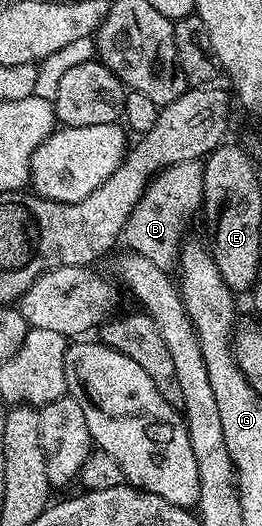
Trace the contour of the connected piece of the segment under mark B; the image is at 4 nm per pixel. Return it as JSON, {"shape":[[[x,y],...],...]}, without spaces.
{"shape":[[[185,162],[179,166],[162,171],[150,181],[144,196],[136,204],[136,208],[128,216],[126,226],[122,230],[122,238],[131,251],[143,254],[152,264],[156,264],[167,272],[175,269],[183,245],[182,233],[186,230],[186,217],[203,209],[204,172],[203,163]]]}

